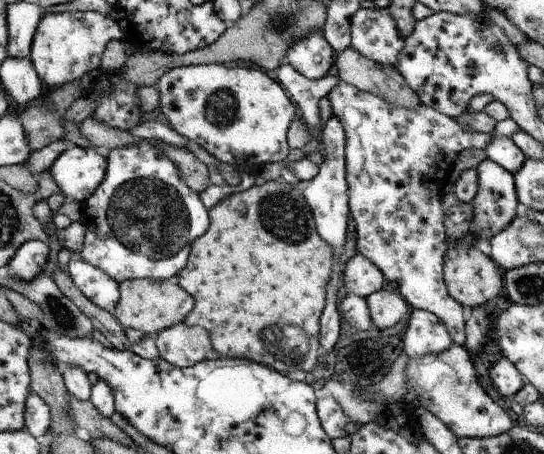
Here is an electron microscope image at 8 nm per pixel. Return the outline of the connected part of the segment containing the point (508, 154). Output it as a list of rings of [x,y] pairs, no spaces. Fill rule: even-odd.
[[[494,137],[484,150],[488,159],[512,174],[517,173],[525,164],[525,154],[510,137]]]

